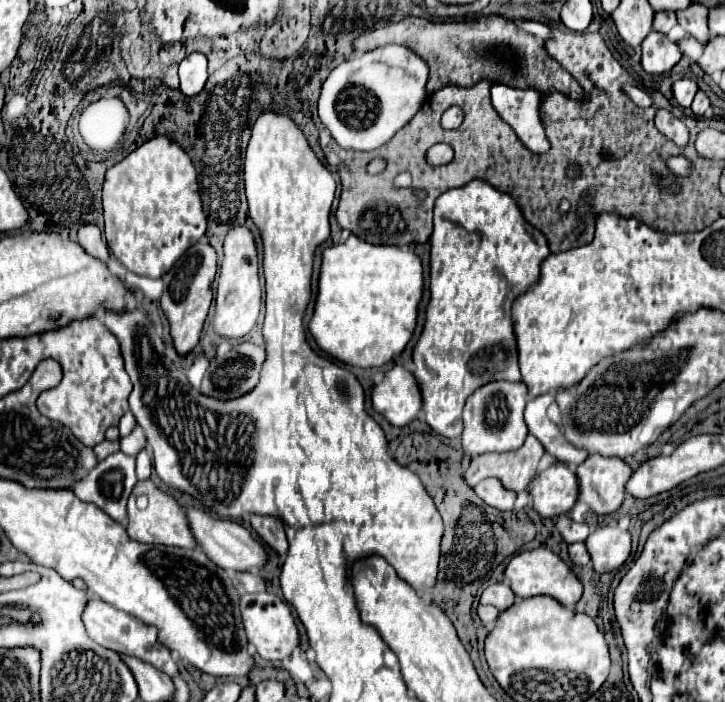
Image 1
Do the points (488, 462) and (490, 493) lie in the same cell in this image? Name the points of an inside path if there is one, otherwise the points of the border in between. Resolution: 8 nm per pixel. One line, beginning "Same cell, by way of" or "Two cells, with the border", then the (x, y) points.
Two cells, with the border (474, 488), (483, 479), (496, 477), (501, 480), (504, 488), (518, 493)

